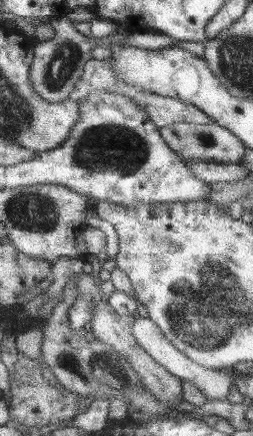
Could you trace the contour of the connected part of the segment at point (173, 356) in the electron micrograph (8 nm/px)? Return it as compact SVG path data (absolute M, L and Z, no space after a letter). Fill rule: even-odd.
M137 317L134 320L134 334L139 340L139 344L145 348L155 359L159 360L163 366L171 370L175 375L181 376L184 380L193 383L206 397L211 399L227 399L234 385L233 379L235 375L230 371L222 371L209 369L201 363L191 359L187 354L183 353L175 344L165 335L159 324L149 318Z

